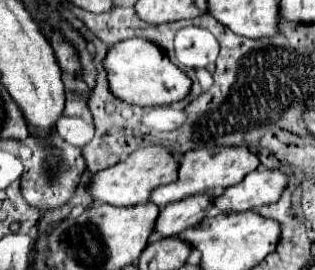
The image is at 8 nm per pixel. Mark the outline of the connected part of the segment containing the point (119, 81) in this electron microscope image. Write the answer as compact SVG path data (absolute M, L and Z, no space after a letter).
M142 37L126 39L112 45L108 57L104 59L104 67L108 69L108 81L112 93L140 107L176 103L184 99L192 87L192 79L180 67L176 67L158 45Z

